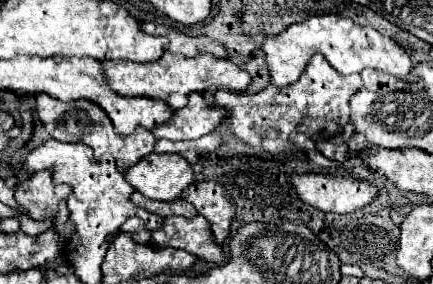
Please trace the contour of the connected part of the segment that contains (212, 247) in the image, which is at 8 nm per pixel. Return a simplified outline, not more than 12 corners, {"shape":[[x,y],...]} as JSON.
{"shape":[[171,216],[151,232],[151,244],[223,262],[209,222]]}

